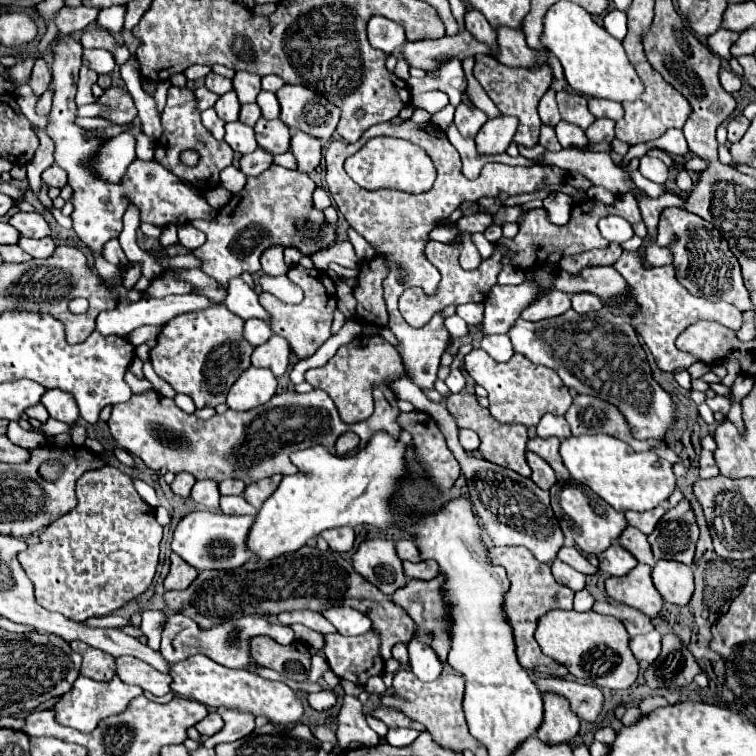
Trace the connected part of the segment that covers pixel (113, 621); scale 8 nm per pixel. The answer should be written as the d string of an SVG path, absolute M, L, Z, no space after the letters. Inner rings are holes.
M116 614L112 616L104 616L104 618L94 618L94 620L88 620L90 626L110 626L110 628L120 628L120 626L130 626L130 620L126 618L120 618Z

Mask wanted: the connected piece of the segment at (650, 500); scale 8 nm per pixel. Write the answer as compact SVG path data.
M608 434L570 436L562 440L560 454L564 466L576 482L592 488L600 498L620 512L644 512L662 506L676 488L676 476L670 462L658 458L654 452L634 452L626 442L620 442Z

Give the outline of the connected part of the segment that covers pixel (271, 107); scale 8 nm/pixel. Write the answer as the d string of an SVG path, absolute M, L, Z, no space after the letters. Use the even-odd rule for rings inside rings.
M262 90L262 92L258 94L256 104L260 106L260 110L262 110L262 116L264 116L264 118L274 120L274 118L278 118L278 116L280 116L280 104L278 104L278 98L276 98L276 94L274 94L274 92L264 92L264 90Z

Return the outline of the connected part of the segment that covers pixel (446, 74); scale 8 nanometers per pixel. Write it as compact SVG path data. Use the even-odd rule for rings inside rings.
M452 58L442 62L438 68L428 70L424 78L410 78L408 90L412 96L428 90L442 90L450 98L450 104L457 107L466 90L466 74L462 62L458 58Z

